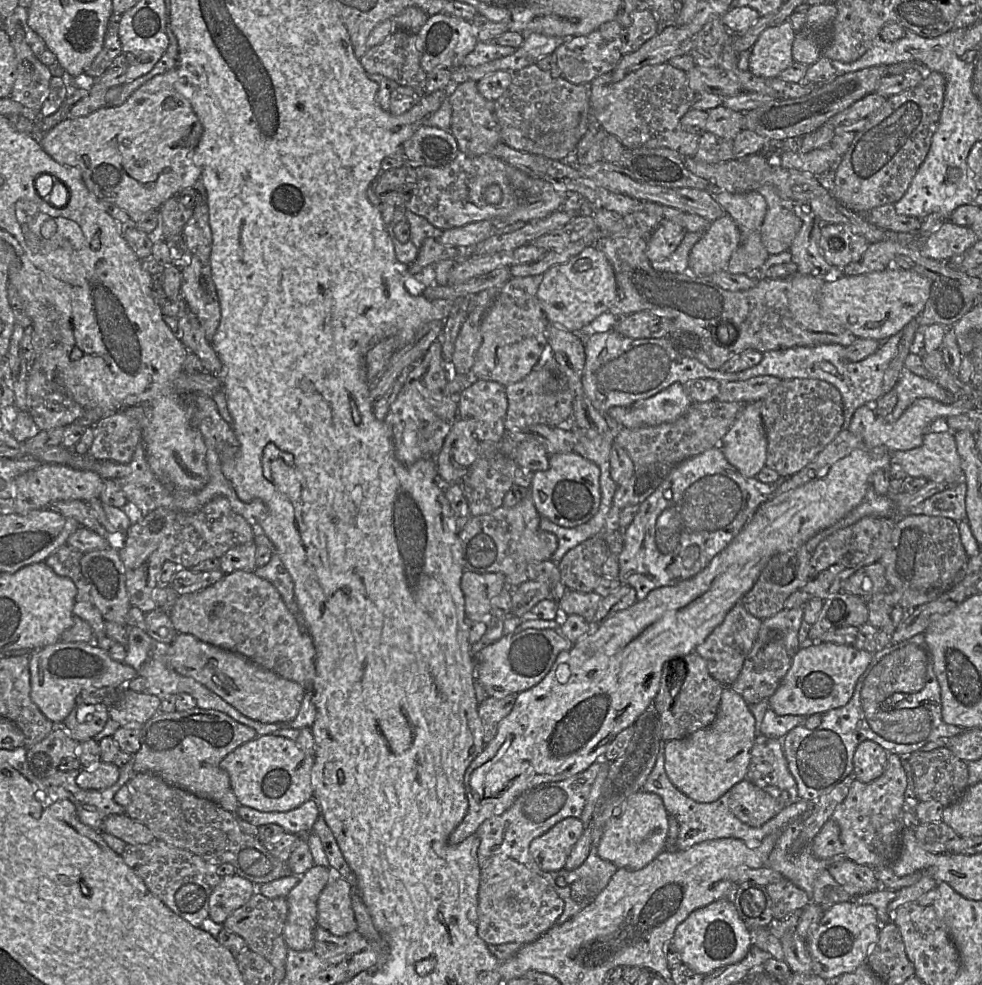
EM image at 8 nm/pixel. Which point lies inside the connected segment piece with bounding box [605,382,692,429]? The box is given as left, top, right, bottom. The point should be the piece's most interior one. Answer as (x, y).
(669, 404)

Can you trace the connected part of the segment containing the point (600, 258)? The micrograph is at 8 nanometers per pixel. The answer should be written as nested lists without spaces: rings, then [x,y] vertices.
[[[595,245],[586,247],[569,261],[549,268],[538,288],[538,299],[547,320],[571,332],[579,332],[609,311],[617,293],[613,267]]]

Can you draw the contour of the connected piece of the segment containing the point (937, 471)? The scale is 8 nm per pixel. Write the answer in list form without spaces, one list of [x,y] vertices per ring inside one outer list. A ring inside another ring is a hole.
[[[952,431],[927,432],[921,446],[890,453],[891,463],[900,464],[911,477],[945,482],[948,487],[964,481],[961,458]]]

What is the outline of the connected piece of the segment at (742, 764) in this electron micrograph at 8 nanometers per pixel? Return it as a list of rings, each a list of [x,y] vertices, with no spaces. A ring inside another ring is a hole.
[[[724,687],[724,690],[721,695],[720,706],[718,710],[717,717],[713,724],[705,729],[694,732],[693,734],[680,739],[668,741],[664,747],[664,768],[665,772],[671,781],[671,783],[683,794],[685,794],[690,799],[699,802],[699,803],[712,803],[721,798],[726,794],[733,786],[740,783],[746,779],[748,772],[749,764],[751,761],[751,750],[755,741],[755,719],[748,708],[748,704],[745,700],[736,692],[734,692],[730,687]]]

